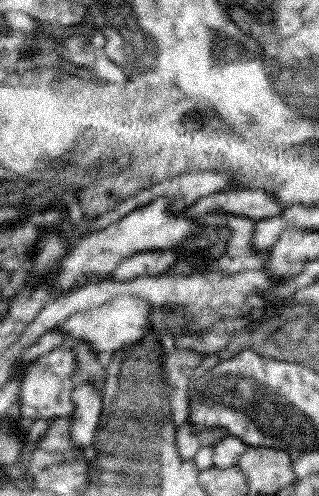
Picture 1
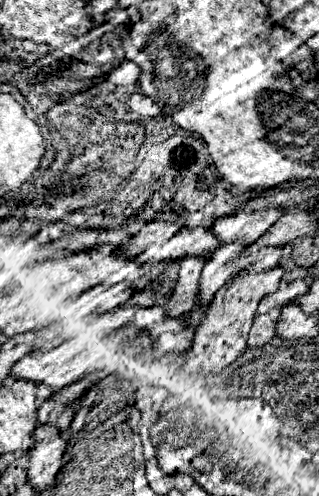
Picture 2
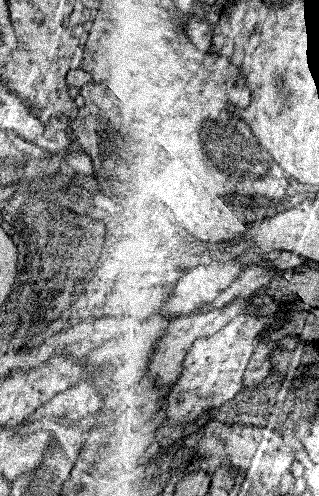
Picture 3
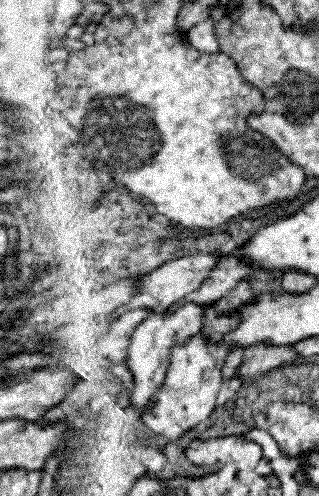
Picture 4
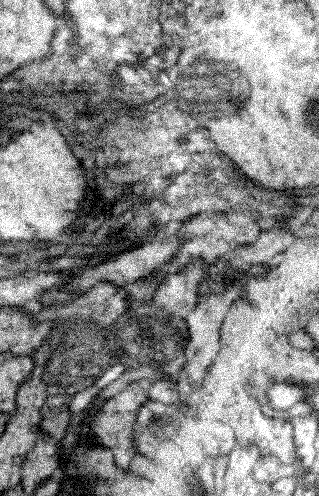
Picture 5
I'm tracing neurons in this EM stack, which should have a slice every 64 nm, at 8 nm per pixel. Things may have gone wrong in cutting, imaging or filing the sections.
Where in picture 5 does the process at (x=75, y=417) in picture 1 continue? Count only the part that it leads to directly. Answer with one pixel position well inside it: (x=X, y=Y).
(x=41, y=464)

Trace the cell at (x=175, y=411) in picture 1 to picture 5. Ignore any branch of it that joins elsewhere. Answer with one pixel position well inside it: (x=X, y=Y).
(x=113, y=426)

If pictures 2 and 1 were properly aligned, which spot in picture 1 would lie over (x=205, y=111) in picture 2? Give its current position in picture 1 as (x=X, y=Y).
(x=211, y=80)

